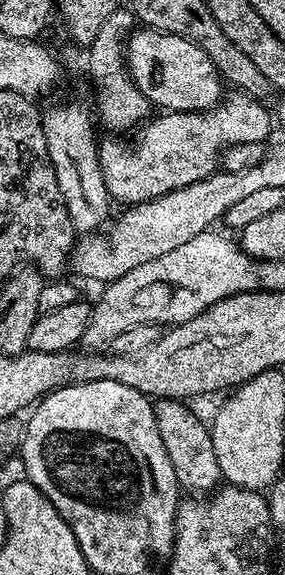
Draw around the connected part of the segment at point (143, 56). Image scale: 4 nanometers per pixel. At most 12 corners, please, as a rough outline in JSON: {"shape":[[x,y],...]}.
{"shape":[[136,29],[131,81],[167,112],[211,110],[219,69],[188,38]]}

